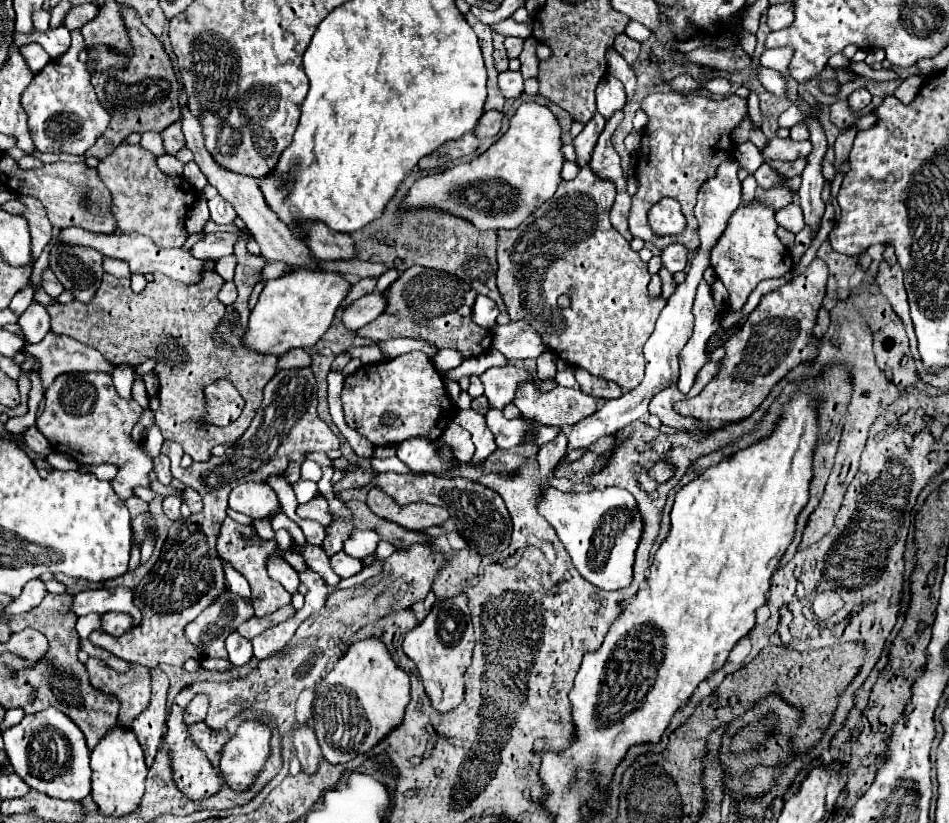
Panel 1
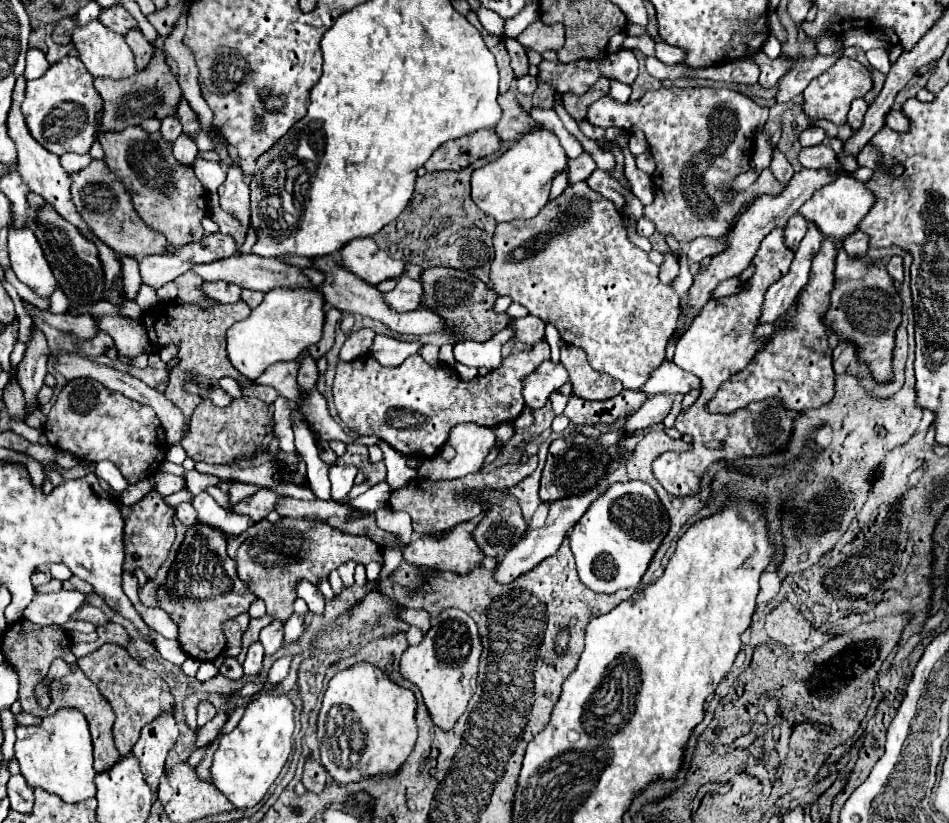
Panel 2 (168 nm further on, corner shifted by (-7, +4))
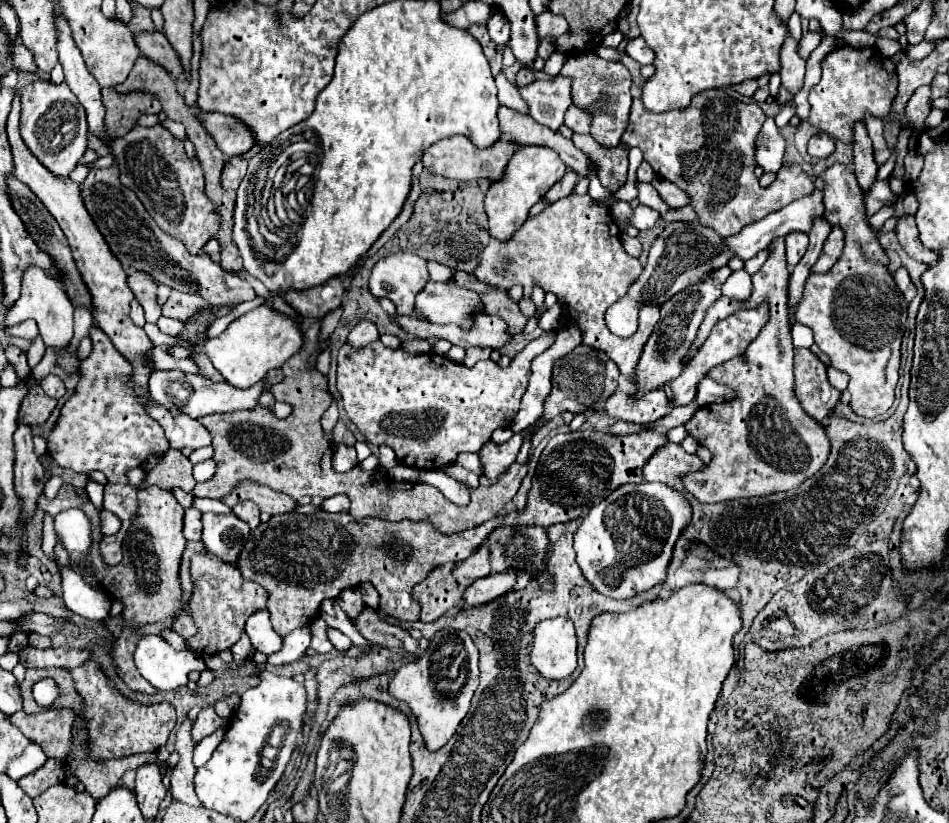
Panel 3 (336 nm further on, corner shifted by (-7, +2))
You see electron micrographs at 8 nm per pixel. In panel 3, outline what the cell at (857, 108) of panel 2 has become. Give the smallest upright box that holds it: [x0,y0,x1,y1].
[854,124,878,190]

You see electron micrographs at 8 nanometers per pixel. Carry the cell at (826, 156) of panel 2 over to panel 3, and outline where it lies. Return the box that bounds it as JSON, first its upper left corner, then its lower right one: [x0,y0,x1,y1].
[796,164,908,418]

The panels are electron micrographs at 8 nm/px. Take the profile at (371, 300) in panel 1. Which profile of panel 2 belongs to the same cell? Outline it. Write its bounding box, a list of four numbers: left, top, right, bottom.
[384,276,422,312]

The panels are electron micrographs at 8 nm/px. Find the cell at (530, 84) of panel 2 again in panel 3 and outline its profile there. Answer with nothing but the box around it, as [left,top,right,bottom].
[520,76,572,130]

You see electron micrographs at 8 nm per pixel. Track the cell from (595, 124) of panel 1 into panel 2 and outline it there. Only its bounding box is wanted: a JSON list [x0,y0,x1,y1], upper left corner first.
[568,152,596,184]

